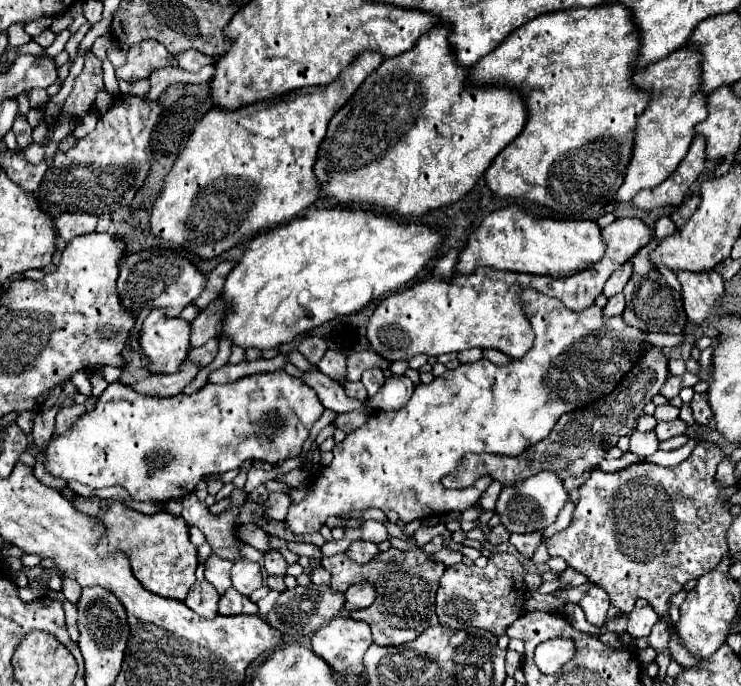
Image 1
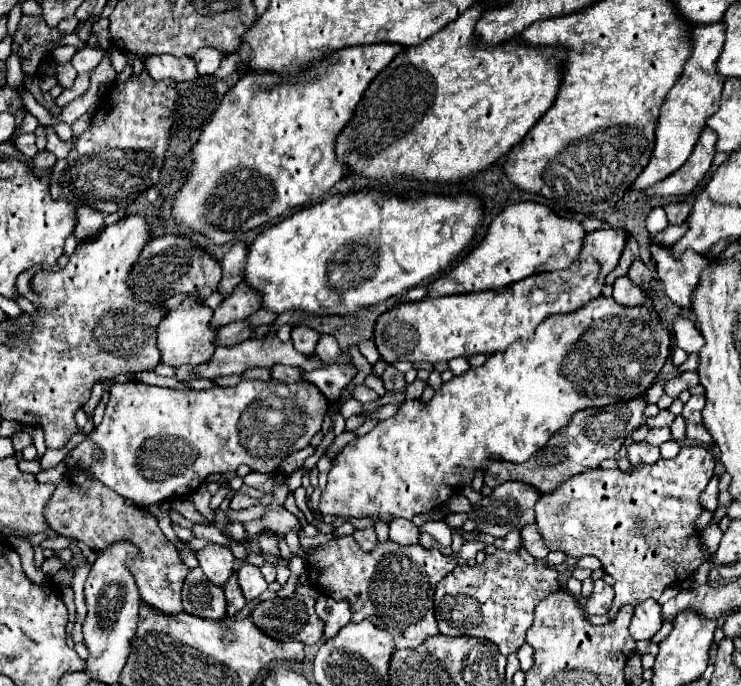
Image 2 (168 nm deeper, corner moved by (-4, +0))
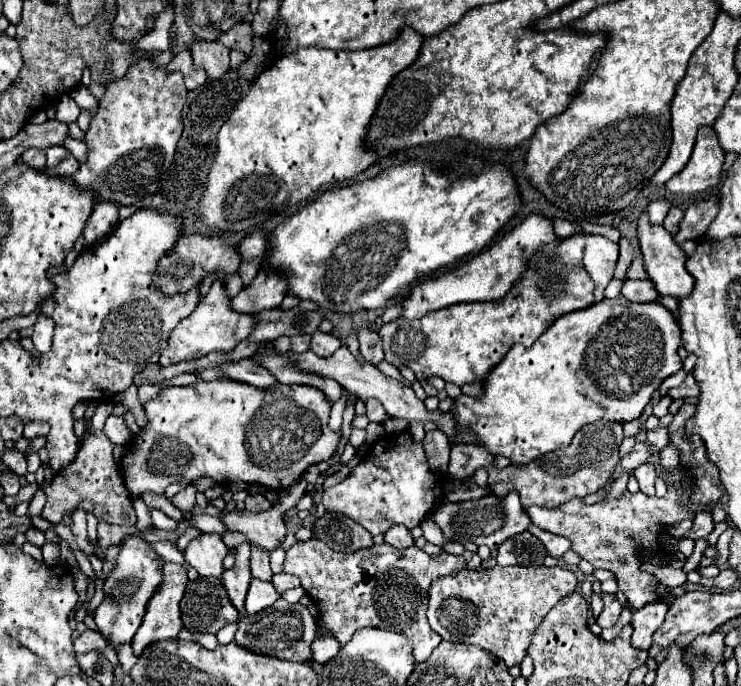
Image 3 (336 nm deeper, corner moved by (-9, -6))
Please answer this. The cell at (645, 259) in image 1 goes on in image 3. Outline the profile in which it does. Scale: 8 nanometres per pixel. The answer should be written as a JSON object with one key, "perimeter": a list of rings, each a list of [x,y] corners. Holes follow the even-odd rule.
{"perimeter":[[[711,196],[709,200],[699,202],[699,204],[691,204],[685,210],[685,216],[679,224],[679,232],[675,236],[677,244],[703,236],[715,216],[717,216],[717,196]]]}

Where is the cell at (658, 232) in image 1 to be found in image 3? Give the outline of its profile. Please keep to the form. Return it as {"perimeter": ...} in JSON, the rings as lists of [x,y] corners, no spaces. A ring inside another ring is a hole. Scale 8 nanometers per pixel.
{"perimeter":[[[653,200],[647,208],[647,214],[649,214],[649,220],[653,220],[653,224],[663,224],[663,218],[667,214],[667,210],[671,208],[671,204],[667,200]]]}

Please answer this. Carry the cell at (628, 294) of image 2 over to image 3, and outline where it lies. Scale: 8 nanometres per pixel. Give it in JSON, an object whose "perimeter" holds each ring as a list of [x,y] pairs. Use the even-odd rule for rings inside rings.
{"perimeter":[[[625,280],[621,294],[631,302],[653,302],[657,300],[657,292],[653,290],[653,282],[645,280]]]}

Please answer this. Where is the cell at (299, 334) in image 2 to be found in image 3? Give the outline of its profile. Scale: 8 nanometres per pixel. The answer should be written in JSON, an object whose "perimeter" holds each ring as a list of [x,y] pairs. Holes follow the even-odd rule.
{"perimeter":[[[307,334],[293,336],[293,338],[291,338],[291,350],[293,350],[295,354],[301,354],[301,352],[309,350],[309,340],[311,340],[311,336],[307,336]]]}

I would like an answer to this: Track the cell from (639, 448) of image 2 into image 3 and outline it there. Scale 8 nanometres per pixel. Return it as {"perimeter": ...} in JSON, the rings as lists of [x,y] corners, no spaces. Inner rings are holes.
{"perimeter":[[[643,464],[643,466],[639,466],[639,468],[633,472],[633,476],[637,478],[643,494],[647,494],[647,496],[653,496],[653,494],[655,494],[657,470],[655,470],[653,464]]]}

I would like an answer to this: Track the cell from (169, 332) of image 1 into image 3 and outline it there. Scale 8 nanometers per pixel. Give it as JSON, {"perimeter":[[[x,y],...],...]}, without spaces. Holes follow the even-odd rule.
{"perimeter":[[[215,280],[209,294],[205,298],[201,298],[201,302],[197,304],[197,308],[179,322],[179,326],[171,332],[169,336],[169,346],[161,352],[159,358],[159,366],[171,366],[177,364],[181,360],[193,360],[193,358],[203,358],[209,352],[221,350],[221,352],[229,352],[233,350],[243,338],[247,338],[253,328],[257,324],[257,316],[255,314],[239,314],[231,308],[231,300],[227,296],[225,290],[225,282],[223,280]]]}

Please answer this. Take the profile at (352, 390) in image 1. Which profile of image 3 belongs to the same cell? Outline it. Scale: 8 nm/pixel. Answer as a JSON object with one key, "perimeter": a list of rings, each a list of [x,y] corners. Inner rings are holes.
{"perimeter":[[[373,398],[367,402],[367,418],[371,422],[377,422],[377,424],[383,424],[385,420],[389,420],[387,412],[383,410],[383,404],[379,400],[373,400]]]}

